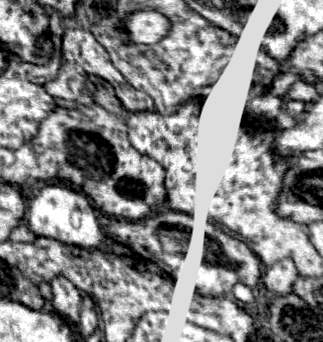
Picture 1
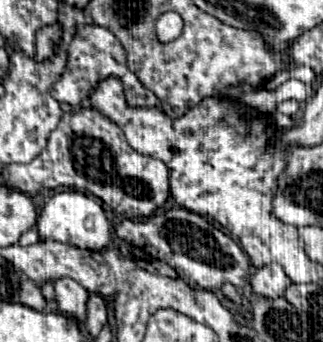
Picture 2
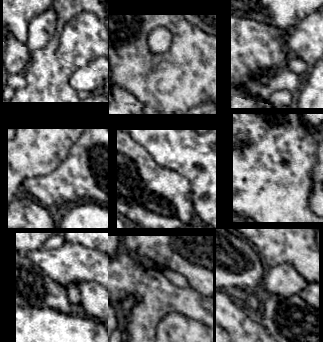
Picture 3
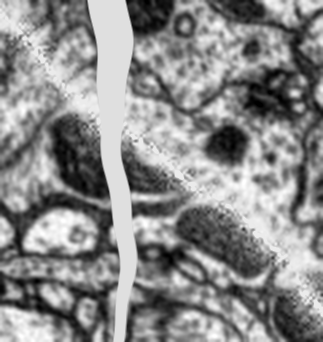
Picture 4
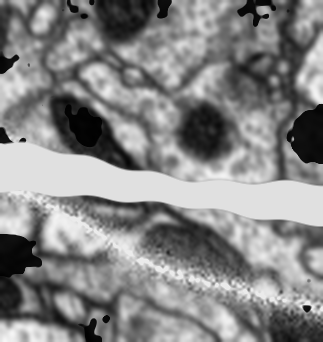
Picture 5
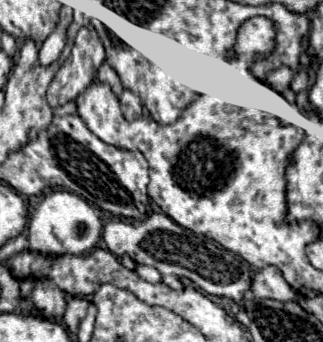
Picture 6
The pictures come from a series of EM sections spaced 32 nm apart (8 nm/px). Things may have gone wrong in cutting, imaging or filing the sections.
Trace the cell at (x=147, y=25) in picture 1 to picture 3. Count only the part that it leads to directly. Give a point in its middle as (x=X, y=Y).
(x=160, y=40)

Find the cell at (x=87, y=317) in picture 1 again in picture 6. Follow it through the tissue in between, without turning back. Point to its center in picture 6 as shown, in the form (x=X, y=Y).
(x=77, y=309)

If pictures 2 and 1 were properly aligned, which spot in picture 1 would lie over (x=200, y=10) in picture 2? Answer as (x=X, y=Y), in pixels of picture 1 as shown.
(x=195, y=12)

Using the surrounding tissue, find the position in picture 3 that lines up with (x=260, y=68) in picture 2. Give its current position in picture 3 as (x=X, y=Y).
(x=257, y=59)

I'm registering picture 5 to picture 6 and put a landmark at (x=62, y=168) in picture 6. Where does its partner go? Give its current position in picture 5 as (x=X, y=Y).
(x=58, y=127)

